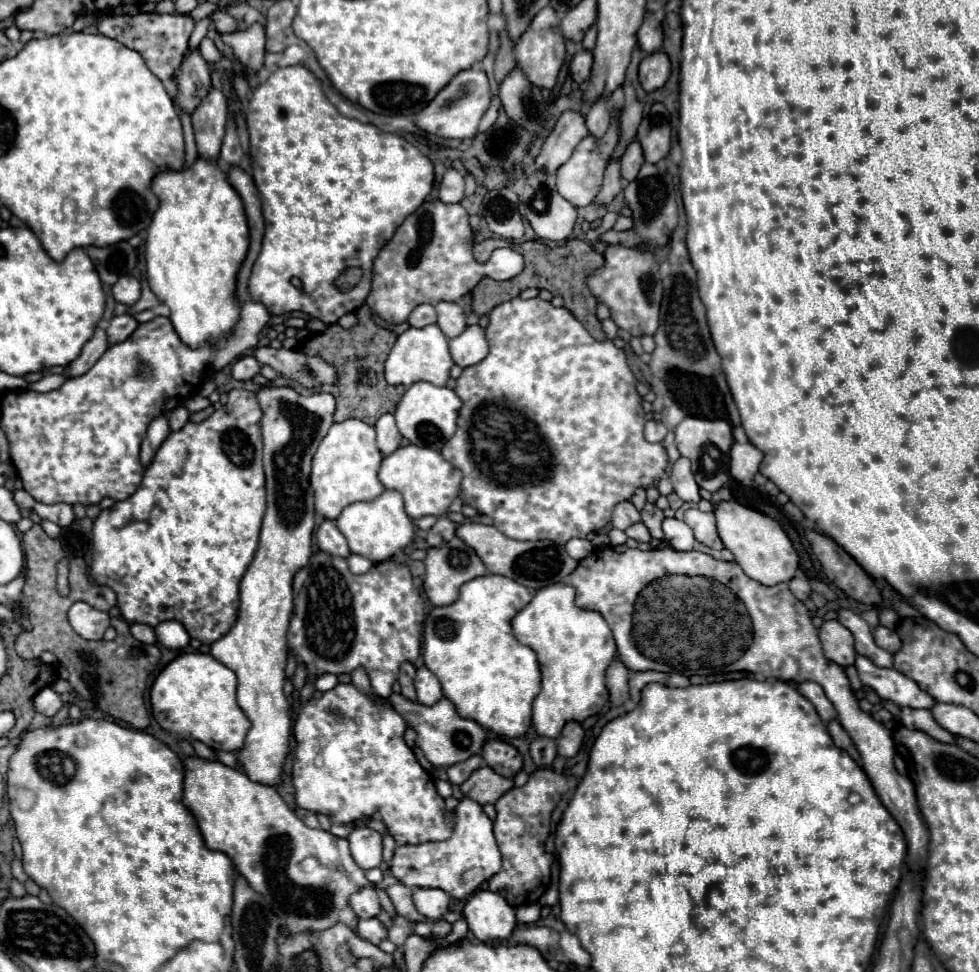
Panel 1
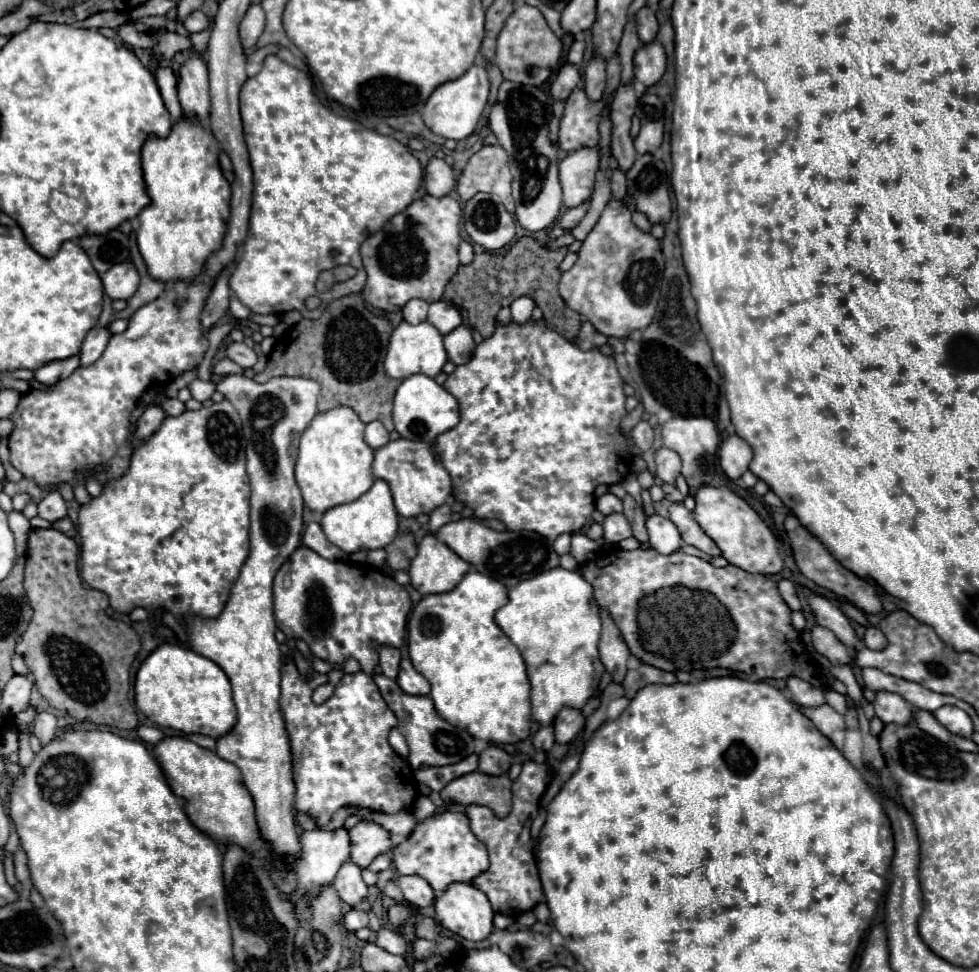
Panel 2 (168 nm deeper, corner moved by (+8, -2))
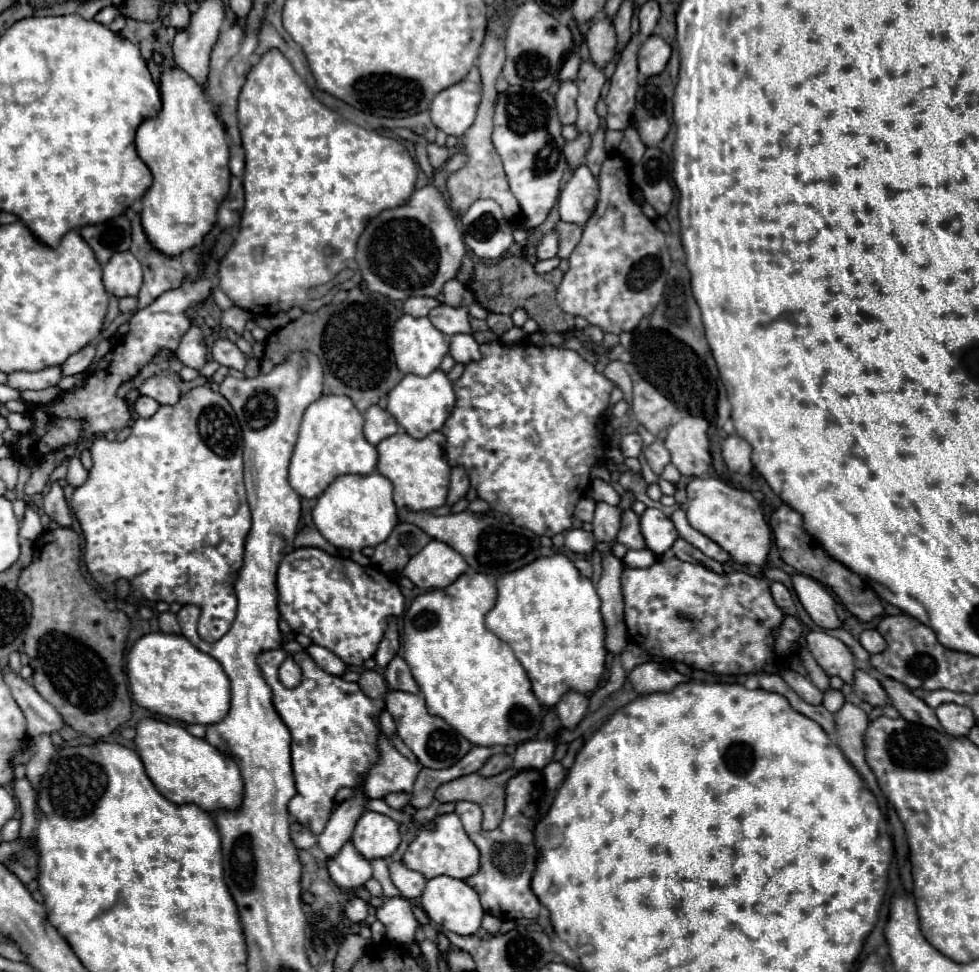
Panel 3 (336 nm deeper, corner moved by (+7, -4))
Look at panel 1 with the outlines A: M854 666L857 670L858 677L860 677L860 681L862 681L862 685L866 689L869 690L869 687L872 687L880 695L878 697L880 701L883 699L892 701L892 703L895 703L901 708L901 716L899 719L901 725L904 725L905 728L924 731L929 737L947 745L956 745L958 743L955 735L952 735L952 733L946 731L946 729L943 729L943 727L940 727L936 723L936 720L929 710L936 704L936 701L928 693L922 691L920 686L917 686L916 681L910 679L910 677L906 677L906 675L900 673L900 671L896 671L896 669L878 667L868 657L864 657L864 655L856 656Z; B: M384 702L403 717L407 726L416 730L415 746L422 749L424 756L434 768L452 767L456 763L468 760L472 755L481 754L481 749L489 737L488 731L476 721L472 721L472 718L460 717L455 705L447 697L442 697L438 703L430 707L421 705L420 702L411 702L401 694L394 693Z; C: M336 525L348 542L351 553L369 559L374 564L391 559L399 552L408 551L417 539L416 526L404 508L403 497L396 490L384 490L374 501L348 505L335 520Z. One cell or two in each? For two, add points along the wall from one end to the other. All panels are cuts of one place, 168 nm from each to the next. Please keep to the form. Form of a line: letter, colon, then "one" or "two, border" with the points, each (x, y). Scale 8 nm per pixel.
A: two, border (901, 708), (921, 707), (928, 710)
B: one
C: one

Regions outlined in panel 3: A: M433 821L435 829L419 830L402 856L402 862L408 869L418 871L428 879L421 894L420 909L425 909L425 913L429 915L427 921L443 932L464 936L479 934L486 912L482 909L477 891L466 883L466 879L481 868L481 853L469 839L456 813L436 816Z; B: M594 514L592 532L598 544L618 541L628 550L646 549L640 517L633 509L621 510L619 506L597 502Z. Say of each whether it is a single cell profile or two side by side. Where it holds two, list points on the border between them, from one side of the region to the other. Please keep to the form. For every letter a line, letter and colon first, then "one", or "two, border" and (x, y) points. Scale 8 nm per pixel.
A: two, border (428, 879), (444, 874), (465, 880)
B: two, border (622, 510), (620, 528), (617, 531), (616, 540)

